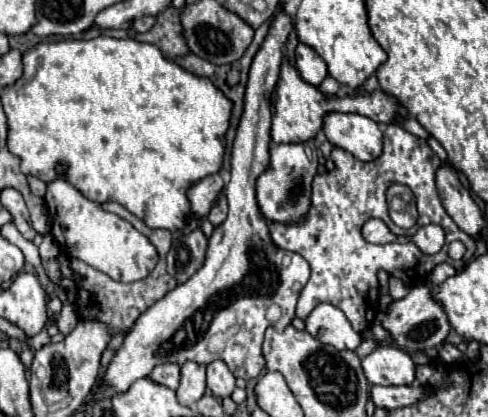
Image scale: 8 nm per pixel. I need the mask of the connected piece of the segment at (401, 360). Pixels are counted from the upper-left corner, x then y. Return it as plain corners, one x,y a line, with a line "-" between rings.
381,345
361,359
365,377
371,385
411,385
415,381
415,363
399,347

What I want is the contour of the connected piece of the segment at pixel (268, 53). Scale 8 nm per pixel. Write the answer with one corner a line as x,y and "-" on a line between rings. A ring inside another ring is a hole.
279,13
271,23
265,43
253,59
245,91
245,111
231,153
231,181
225,187
229,215
225,223
213,229
213,235
209,237
205,265
189,281
177,285
135,321
131,333
125,337
121,349
109,363
105,379
93,399
125,393
137,379
149,377
153,367
161,363
183,365
185,361
195,361
207,365
215,359
223,359
235,377
243,377
247,381
257,379
265,369
261,343
263,333
269,327
269,307
277,305
281,309
281,327
277,327
277,331
283,331
293,323
299,289
309,279
309,265
301,255
291,253
291,265
285,269
281,267
287,251
275,247
271,241
267,223
261,217
255,201
255,179
267,169
269,163
271,95
279,79
279,67
283,61
281,47
289,31
289,15
-
231,329
237,331
229,335
225,349
217,355
209,353
207,339

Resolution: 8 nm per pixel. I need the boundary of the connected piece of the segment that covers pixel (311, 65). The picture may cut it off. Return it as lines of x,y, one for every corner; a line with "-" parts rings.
299,43
297,47
297,57
295,57
295,67
303,81
307,81
313,87
319,87
321,81
327,77
327,63
307,45

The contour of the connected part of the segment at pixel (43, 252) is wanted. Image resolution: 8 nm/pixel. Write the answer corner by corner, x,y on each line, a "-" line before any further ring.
51,234
45,235
39,245
39,255
42,260
55,259
60,253
60,247

